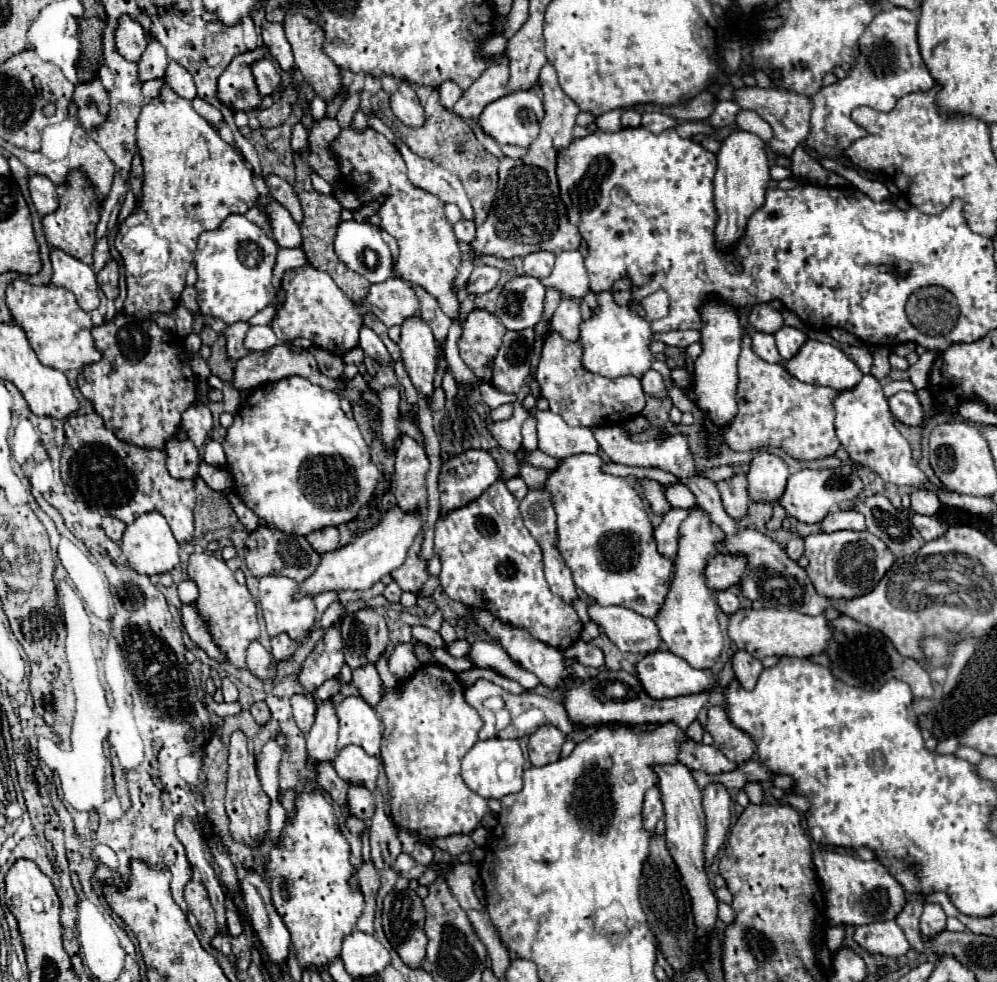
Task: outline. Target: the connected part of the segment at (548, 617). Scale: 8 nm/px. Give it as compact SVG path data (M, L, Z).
M502 480L468 506L438 518L434 552L442 560L440 584L450 598L470 608L490 608L500 620L528 628L534 638L558 650L578 640L582 622L572 606L550 592L542 570L542 550L526 530L518 500Z

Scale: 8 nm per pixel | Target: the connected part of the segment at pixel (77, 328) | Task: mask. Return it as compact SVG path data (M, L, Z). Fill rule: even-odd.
M14 280L6 290L6 302L14 322L26 332L30 346L44 366L68 372L80 370L102 358L92 340L92 318L76 304L70 290L56 288L54 284L32 286L24 280Z

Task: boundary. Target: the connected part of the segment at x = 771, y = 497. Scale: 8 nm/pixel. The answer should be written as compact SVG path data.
M760 452L748 470L748 496L754 502L774 502L786 490L790 478L788 466L782 458L770 452Z

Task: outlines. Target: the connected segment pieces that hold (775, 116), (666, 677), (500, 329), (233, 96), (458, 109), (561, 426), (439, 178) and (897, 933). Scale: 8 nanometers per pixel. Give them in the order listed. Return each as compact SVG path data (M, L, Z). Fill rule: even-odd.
M742 86L738 90L734 90L734 102L740 108L746 110L754 110L758 112L774 130L774 136L770 140L770 150L774 154L780 156L792 156L794 148L798 144L802 144L810 132L810 112L812 112L812 100L808 96L800 96L796 92L790 90L782 90L782 88L758 88L758 86Z
M656 650L638 662L638 678L652 698L674 698L682 694L710 692L718 680L708 670L696 670L680 656Z
M488 310L468 312L458 340L460 356L470 370L484 382L492 382L492 360L502 346L502 336L508 330Z
M266 46L238 54L218 80L218 98L234 110L254 110L262 98L252 76L252 64L268 56Z
M504 56L500 62L488 66L488 70L462 94L462 98L454 104L452 112L464 120L474 120L482 114L482 110L506 94L508 82L508 58Z
M536 406L529 411L535 411L532 416L538 418L538 448L548 456L562 460L572 454L596 454L600 450L590 428L572 428L562 420L562 416L550 410L542 412Z
M396 140L396 144L408 166L408 180L416 188L422 188L422 190L438 196L442 202L456 204L460 208L464 220L474 220L474 208L470 206L466 192L462 192L462 184L460 184L458 176L440 168L432 160L416 156L404 142Z
M874 922L856 928L856 942L868 952L878 952L890 958L904 956L910 950L910 944L896 922Z

